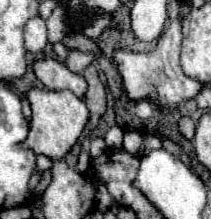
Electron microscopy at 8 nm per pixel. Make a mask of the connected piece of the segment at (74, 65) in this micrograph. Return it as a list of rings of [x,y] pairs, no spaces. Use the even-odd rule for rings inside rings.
[[[68,50],[68,68],[74,74],[82,74],[84,68],[88,68],[92,62],[94,62],[92,54],[84,54],[84,52],[78,52],[78,50]]]

